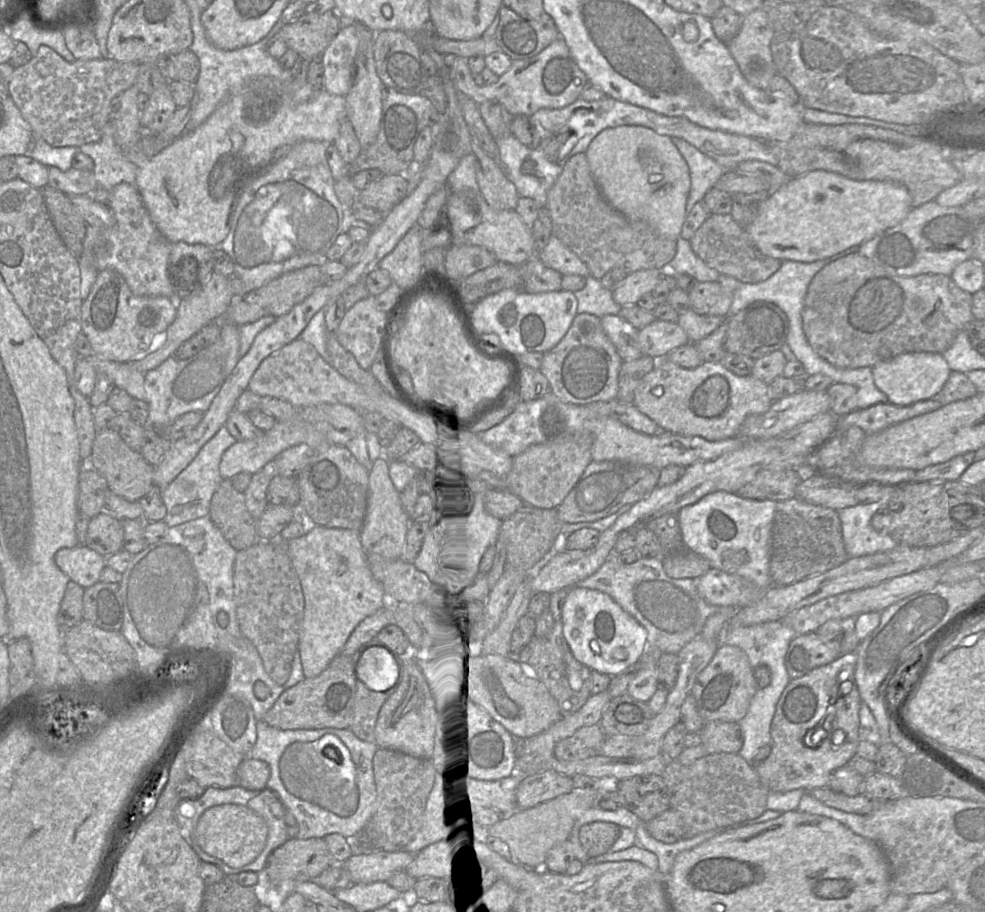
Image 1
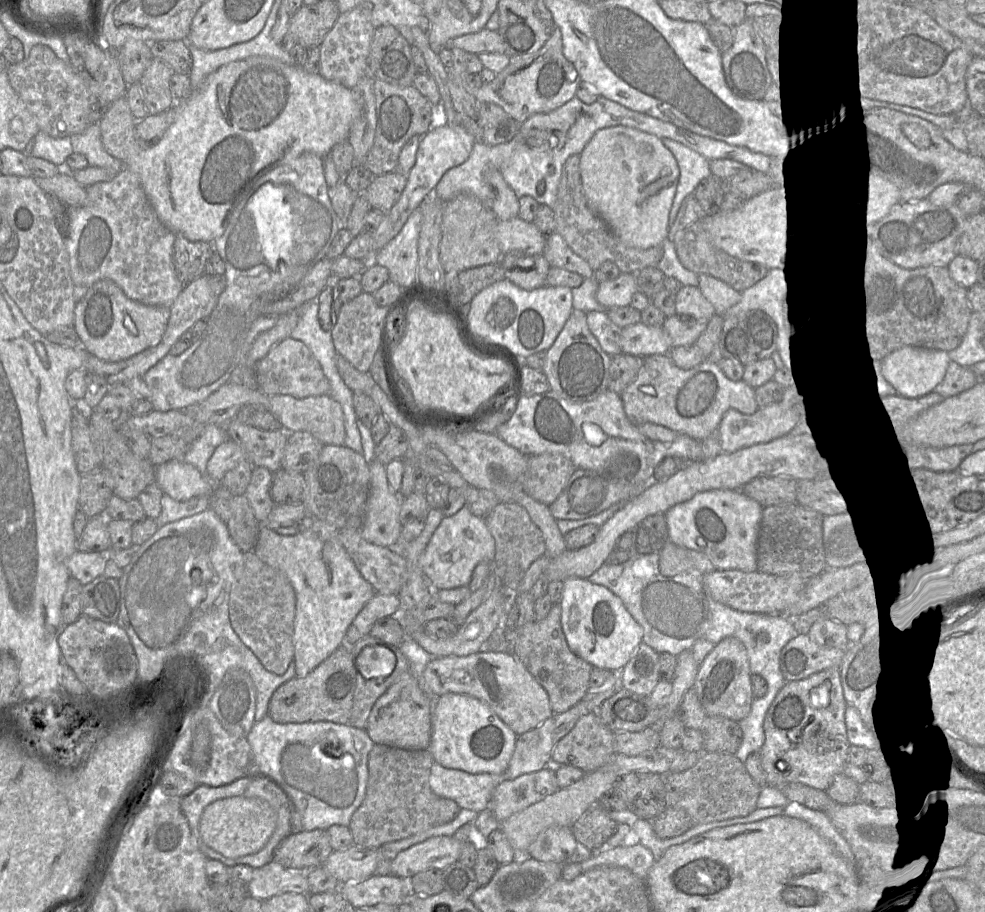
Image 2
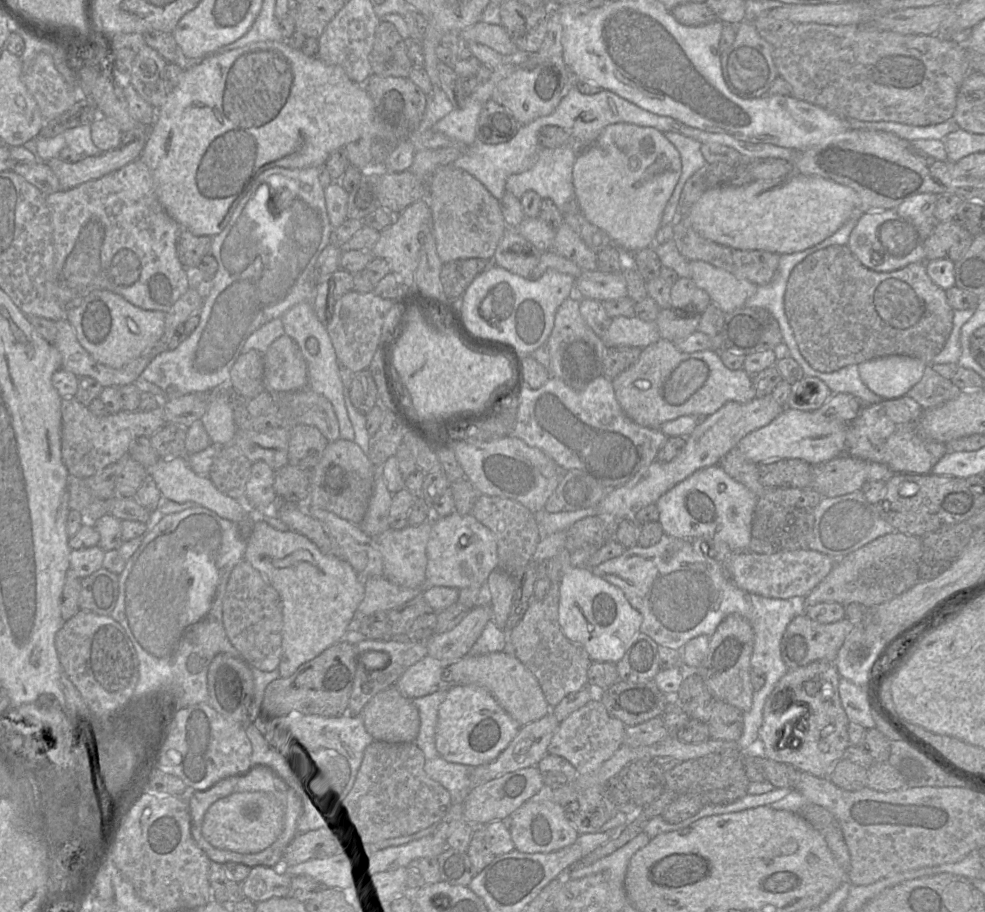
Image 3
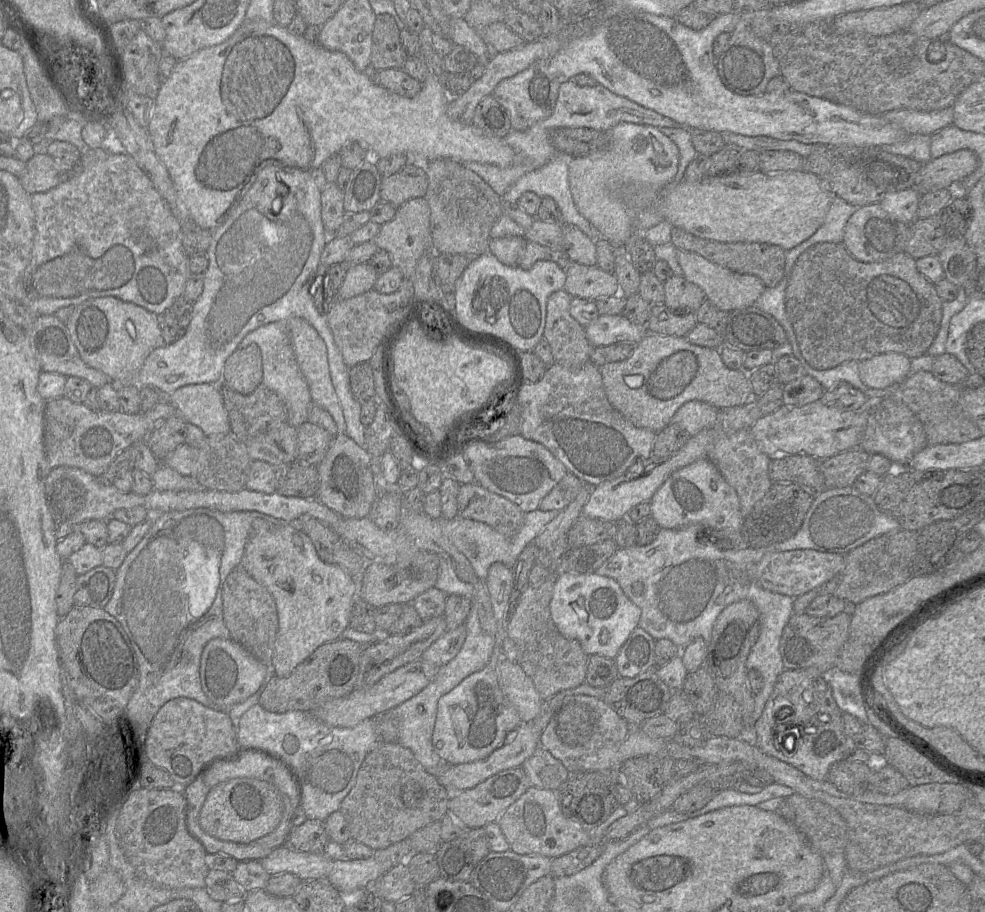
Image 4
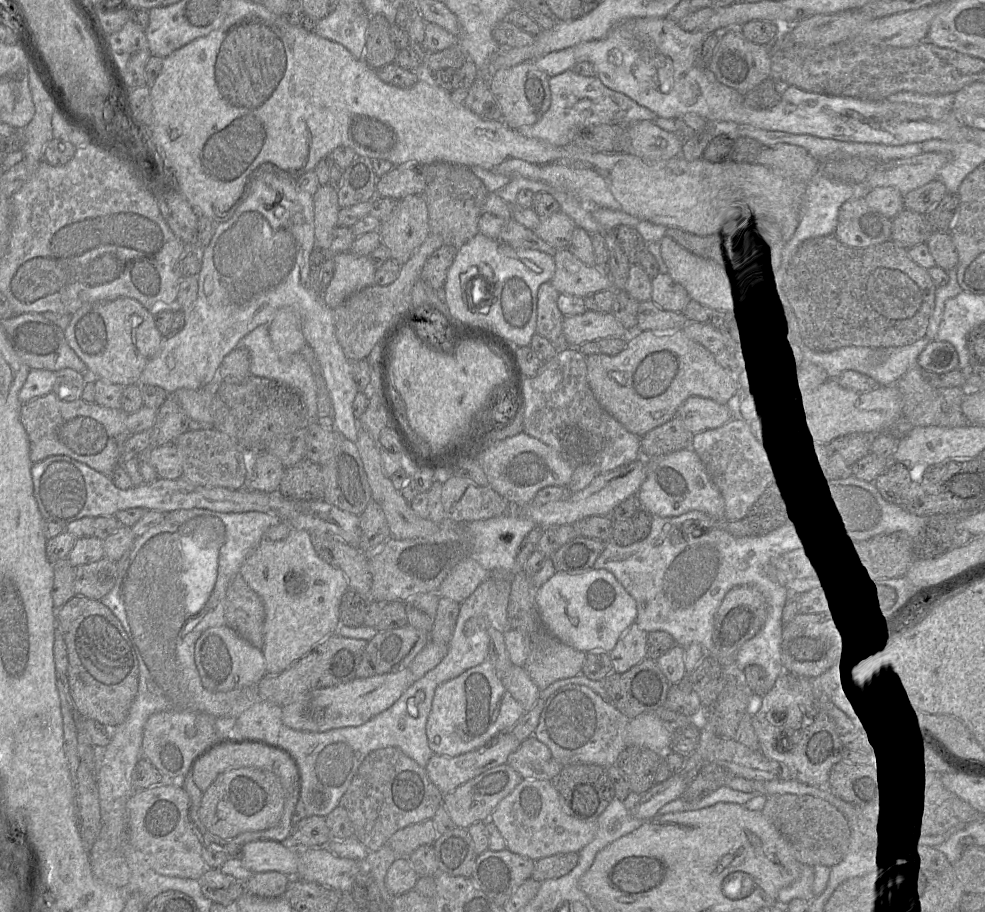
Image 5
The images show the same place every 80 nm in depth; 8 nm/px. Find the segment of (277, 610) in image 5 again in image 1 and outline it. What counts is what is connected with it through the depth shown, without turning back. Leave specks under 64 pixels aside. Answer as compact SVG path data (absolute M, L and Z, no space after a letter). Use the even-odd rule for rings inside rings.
M315 525L305 535L286 540L286 552L304 596L297 649L305 678L313 678L341 653L349 636L362 620L393 603L388 601L383 586L371 573L360 531Z

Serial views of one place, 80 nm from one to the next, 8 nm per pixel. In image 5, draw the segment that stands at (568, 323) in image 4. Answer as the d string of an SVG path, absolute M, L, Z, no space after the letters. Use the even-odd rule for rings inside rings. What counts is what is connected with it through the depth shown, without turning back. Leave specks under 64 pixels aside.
M549 282L541 284L537 295L536 332L549 340L557 351L570 346L566 343L562 331L565 316L557 305L559 295Z

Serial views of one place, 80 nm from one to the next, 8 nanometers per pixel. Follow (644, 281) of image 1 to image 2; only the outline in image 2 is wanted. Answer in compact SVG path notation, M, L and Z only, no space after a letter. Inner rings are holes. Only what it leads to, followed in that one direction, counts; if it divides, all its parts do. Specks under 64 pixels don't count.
M620 273L614 280L598 284L597 301L606 309L631 304L632 296L639 290L635 274Z

